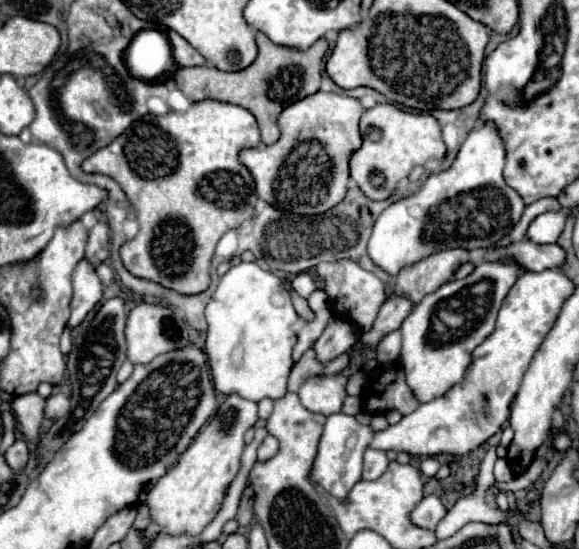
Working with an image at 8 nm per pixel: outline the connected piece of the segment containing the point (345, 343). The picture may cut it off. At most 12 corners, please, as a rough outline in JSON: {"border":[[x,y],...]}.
{"border":[[331,319],[313,345],[321,363],[351,351],[357,331]]}

